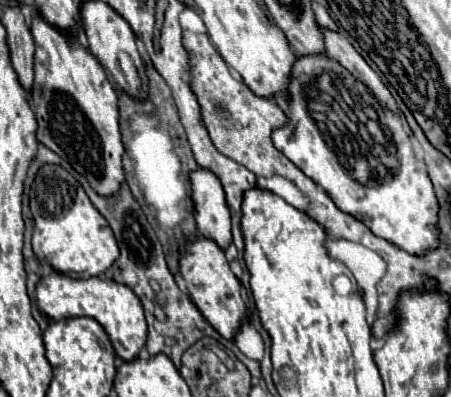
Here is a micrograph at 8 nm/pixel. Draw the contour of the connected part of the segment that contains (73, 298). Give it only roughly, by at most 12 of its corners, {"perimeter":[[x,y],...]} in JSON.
{"perimeter":[[63,273],[39,279],[39,311],[99,321],[123,361],[145,345],[143,305],[127,285]]}

